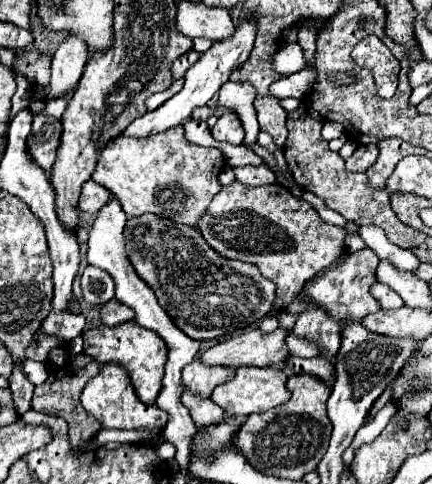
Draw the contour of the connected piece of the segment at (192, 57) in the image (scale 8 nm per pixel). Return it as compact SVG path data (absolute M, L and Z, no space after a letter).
M190 51L190 53L184 53L182 57L178 57L178 59L174 61L174 65L172 65L172 75L174 75L174 79L184 77L184 73L198 61L198 57L200 57L200 53L196 53L196 51Z

